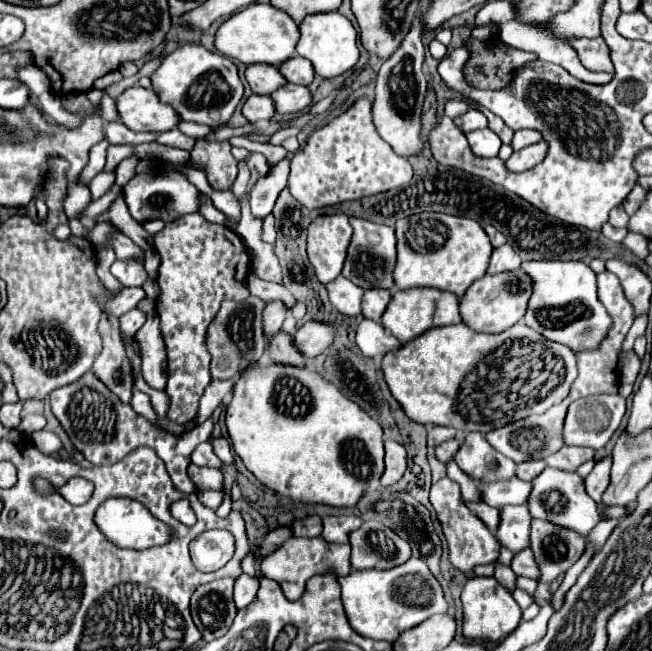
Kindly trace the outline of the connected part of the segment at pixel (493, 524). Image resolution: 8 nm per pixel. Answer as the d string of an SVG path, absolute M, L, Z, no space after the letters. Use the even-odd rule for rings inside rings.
M467 501L465 505L467 505L467 507L469 507L469 509L487 525L487 529L489 529L491 533L497 531L497 525L499 525L499 509L489 507L487 503L481 503L481 501L477 501L477 503Z

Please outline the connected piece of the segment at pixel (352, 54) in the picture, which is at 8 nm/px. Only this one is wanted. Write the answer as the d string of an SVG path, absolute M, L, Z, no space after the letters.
M339 11L307 15L303 19L303 23L299 25L299 29L301 29L301 39L297 43L297 53L313 63L313 69L319 77L323 77L323 79L339 77L345 71L349 71L351 67L355 67L355 63L359 61L357 31L355 31L353 23Z

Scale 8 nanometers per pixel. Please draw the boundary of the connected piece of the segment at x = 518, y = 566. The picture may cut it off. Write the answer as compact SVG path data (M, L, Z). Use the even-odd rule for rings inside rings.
M525 549L525 551L519 551L517 555L513 555L511 569L513 569L517 575L527 575L527 577L531 577L531 579L535 579L535 577L539 575L539 569L537 569L537 565L535 565L533 551L531 551L531 549Z

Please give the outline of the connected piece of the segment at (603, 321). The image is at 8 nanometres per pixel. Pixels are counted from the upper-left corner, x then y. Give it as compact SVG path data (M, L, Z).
M529 261L523 263L523 269L533 279L533 297L529 301L525 323L537 333L541 333L545 339L569 345L575 353L597 349L601 345L601 339L605 339L605 331L609 331L611 319L597 297L597 283L593 269L581 261Z

